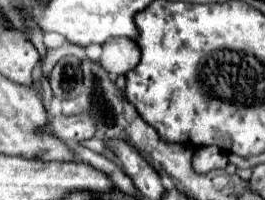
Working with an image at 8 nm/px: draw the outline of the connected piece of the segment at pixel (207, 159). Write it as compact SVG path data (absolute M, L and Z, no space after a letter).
M200 147L194 153L194 169L206 173L210 169L224 169L228 165L228 153L218 147Z

